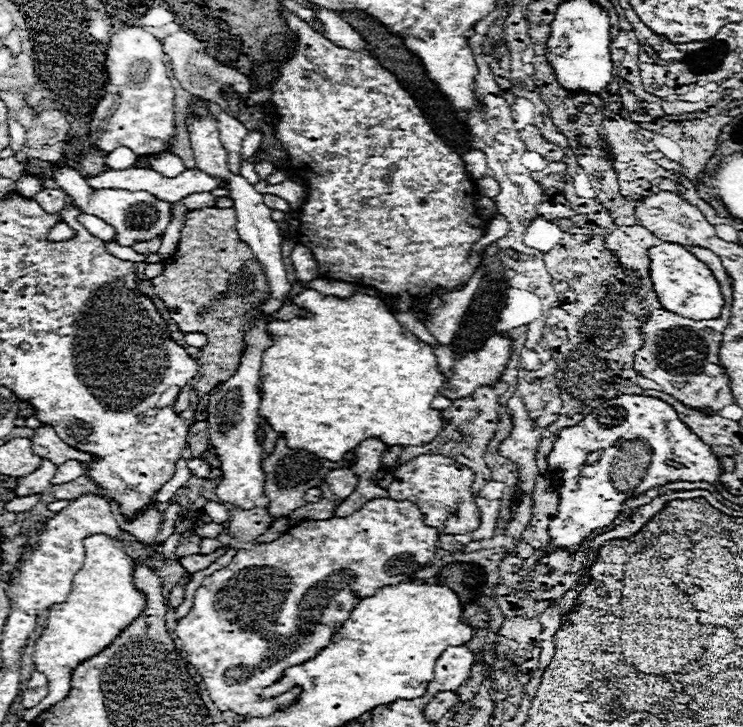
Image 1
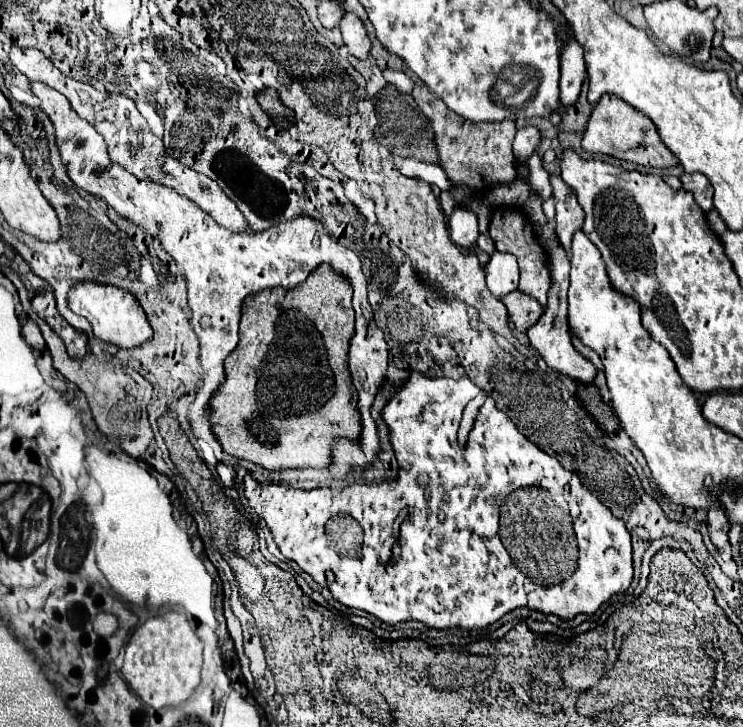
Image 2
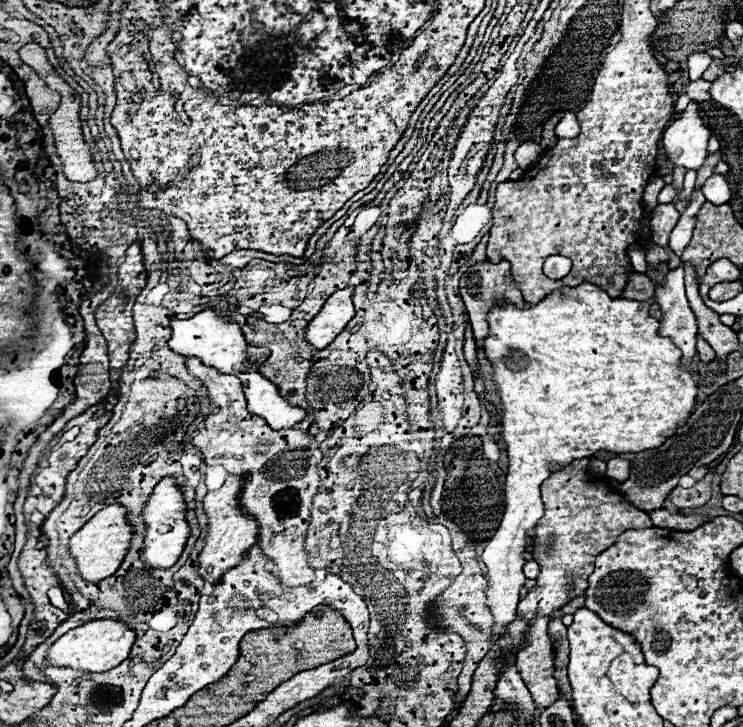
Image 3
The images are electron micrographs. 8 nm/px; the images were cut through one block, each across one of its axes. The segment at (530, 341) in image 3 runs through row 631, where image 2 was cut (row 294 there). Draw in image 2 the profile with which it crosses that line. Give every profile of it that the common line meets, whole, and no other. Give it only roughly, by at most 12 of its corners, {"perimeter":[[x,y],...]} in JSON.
{"perimeter":[[494,252],[486,284],[496,298],[518,288],[516,256]]}

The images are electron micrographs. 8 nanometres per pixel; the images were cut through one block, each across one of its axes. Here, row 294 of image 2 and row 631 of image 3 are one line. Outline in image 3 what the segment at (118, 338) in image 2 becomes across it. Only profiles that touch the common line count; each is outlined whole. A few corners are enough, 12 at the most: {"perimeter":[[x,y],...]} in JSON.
{"perimeter":[[118,620],[68,630],[52,666],[104,672],[128,658],[136,634]]}

